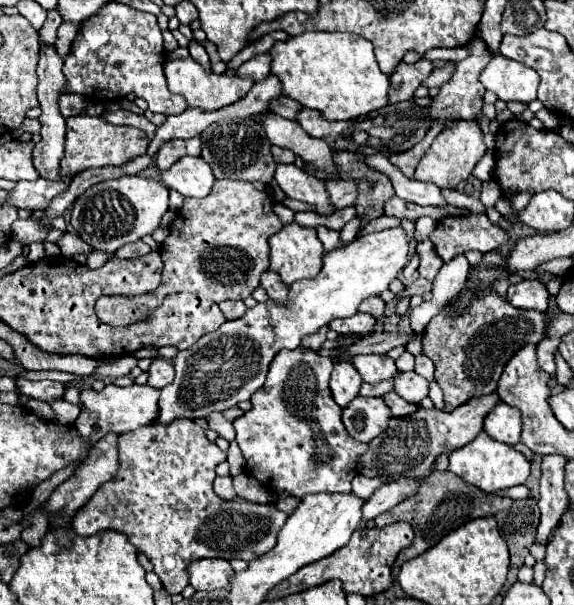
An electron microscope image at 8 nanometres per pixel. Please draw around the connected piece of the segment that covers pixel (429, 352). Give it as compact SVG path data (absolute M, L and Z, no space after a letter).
M496 293L476 295L468 311L460 317L450 317L448 311L440 311L430 319L424 331L424 355L434 361L434 379L444 391L444 411L454 411L472 397L488 395L496 391L508 359L524 347L524 343L540 343L544 331L544 313L520 311Z

